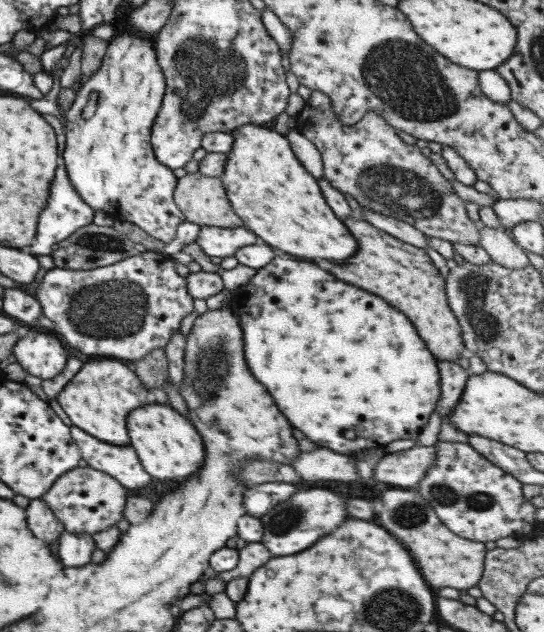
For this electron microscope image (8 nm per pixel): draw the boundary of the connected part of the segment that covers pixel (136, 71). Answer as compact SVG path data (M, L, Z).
M129 31L111 38L100 67L76 91L75 99L65 115L62 128L65 148L65 172L75 192L95 211L103 211L109 218L135 224L153 238L168 243L173 240L177 225L184 220L183 213L173 202L176 178L170 168L155 160L150 145L153 119L161 106L165 81L155 58L153 38L142 37Z

